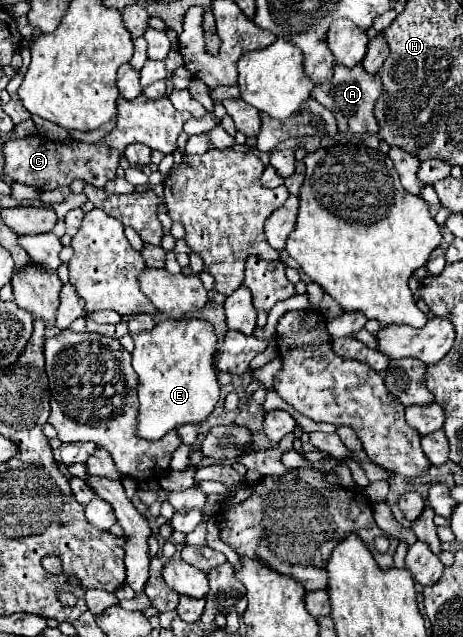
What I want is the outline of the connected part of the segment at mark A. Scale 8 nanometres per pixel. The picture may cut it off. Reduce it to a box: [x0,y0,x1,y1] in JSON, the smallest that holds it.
[311,64,381,134]

